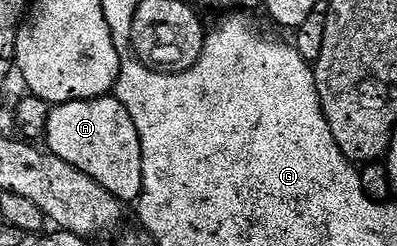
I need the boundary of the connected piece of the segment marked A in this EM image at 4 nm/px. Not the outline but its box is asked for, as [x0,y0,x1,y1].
[45,95,143,202]

